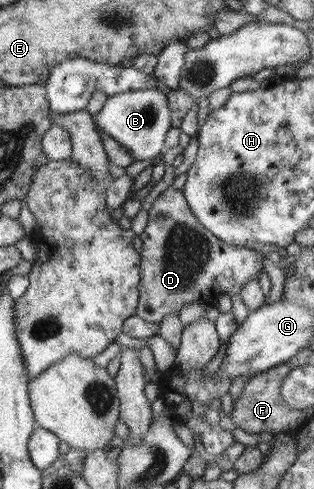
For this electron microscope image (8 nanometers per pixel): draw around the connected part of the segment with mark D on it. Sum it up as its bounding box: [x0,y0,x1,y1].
[136,186,264,327]

